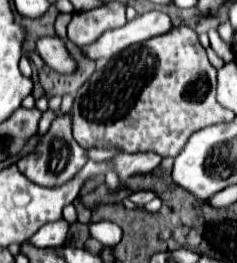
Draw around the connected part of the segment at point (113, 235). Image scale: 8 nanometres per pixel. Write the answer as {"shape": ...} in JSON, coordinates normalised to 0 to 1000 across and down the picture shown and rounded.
{"shape":[[[397,844],[380,852],[380,897],[422,913],[439,935],[481,935],[515,905],[515,875],[473,844]]]}

